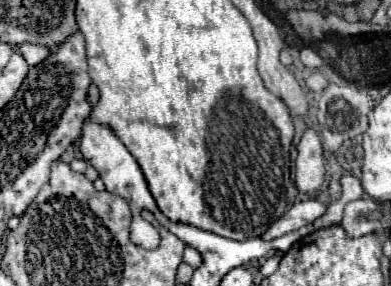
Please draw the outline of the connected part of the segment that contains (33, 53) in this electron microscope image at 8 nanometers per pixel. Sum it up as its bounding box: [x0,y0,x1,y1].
[21,44,51,66]

